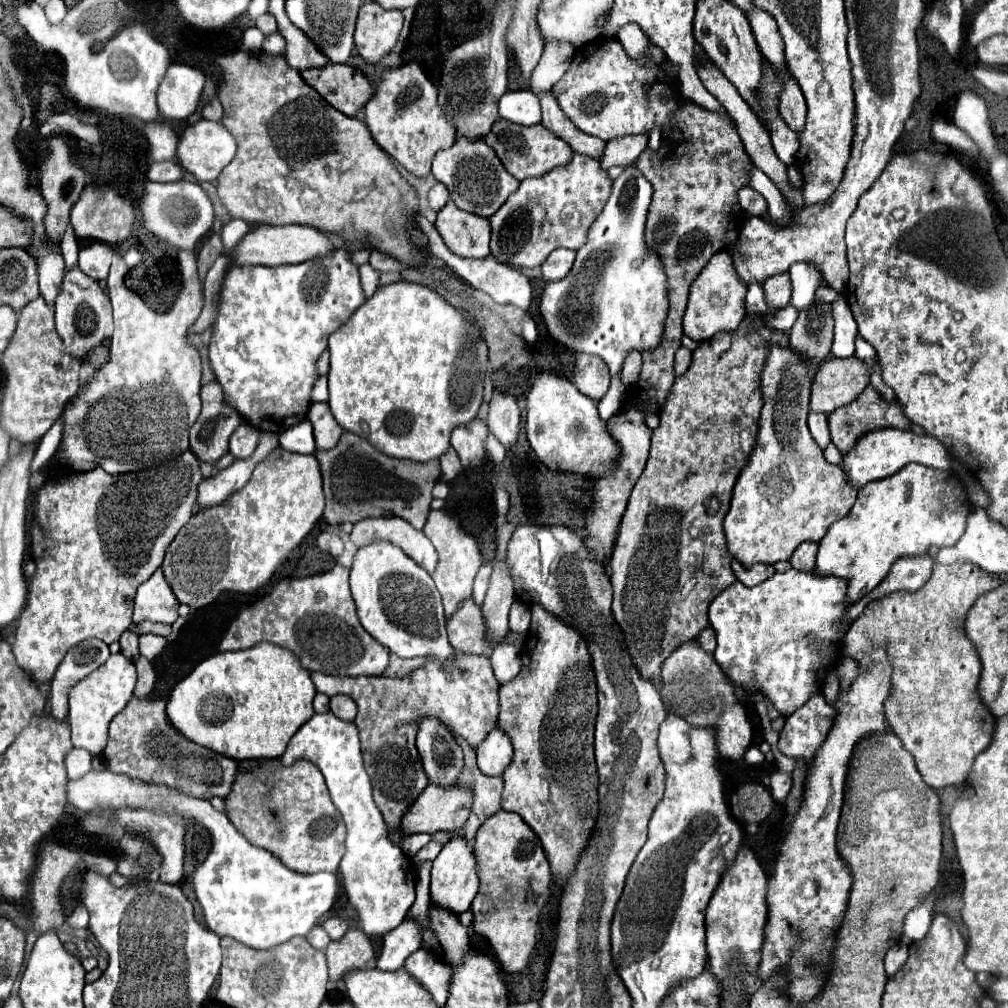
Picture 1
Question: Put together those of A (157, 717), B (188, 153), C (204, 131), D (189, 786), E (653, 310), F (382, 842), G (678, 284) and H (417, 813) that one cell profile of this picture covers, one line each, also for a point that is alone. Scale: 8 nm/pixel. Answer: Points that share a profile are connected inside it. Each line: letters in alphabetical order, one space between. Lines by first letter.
A D
B C
E
F
G
H

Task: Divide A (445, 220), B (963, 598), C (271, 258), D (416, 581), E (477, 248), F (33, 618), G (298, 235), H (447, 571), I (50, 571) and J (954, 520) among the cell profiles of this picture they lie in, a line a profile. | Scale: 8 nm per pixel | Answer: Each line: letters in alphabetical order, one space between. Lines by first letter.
A E
B
C G
D
F I
H
J

